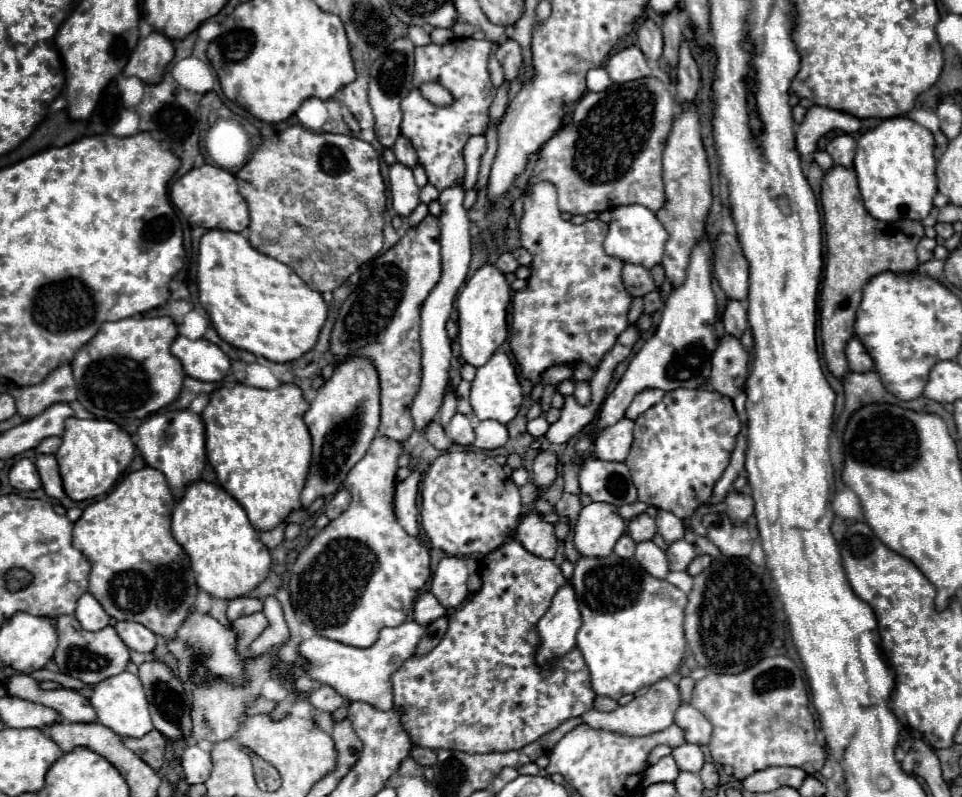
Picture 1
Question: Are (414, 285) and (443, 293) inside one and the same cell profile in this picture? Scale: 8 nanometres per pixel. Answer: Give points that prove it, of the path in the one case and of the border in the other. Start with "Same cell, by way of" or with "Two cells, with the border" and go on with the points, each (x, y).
Two cells, with the border (422, 370), (422, 347), (420, 344), (421, 307), (427, 300), (429, 293), (439, 282), (442, 271), (439, 218)

